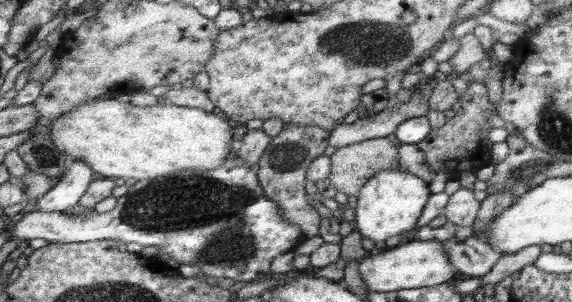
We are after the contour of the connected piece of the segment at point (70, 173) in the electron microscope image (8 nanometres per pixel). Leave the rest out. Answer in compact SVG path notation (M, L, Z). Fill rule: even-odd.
M72 158L65 175L36 200L35 211L63 212L75 207L93 181L93 172L83 159Z

